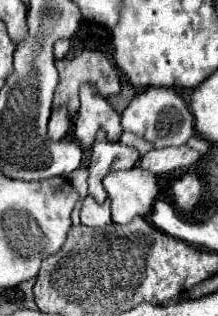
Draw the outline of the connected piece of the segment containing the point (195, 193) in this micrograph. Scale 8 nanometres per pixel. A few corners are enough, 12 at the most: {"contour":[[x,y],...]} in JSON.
{"contour":[[185,174],[173,184],[177,206],[193,210],[201,198],[199,178]]}

